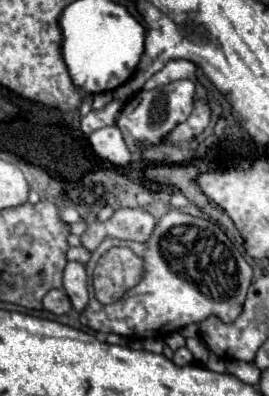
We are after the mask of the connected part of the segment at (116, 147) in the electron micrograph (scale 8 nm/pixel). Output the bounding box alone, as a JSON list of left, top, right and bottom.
[90,126,132,166]

